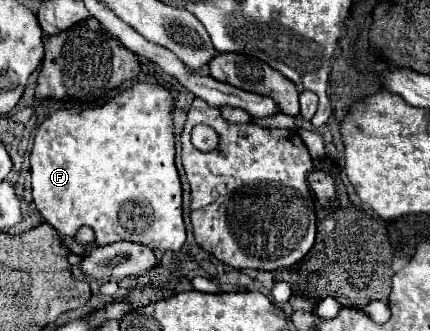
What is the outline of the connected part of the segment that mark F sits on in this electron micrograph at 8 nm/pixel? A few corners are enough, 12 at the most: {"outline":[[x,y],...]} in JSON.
{"outline":[[167,89],[51,113],[33,201],[65,237],[185,243]]}

